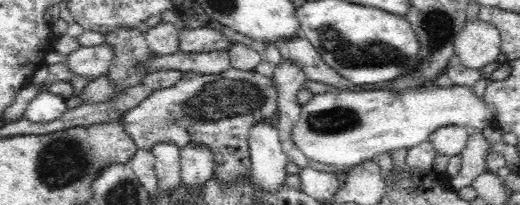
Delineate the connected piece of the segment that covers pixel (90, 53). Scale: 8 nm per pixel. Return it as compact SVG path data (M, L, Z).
M104 42L97 46L81 46L66 55L64 63L75 76L91 82L92 79L97 79L106 72L112 57L112 49Z

